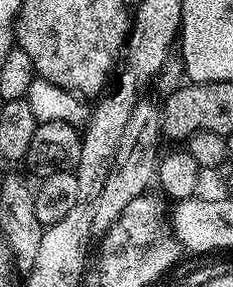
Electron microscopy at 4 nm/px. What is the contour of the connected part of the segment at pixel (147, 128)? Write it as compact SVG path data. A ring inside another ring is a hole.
M147 101L136 104L134 113L130 113L130 121L126 121L126 133L122 133L122 141L118 141L118 153L114 153L114 165L110 169L110 177L106 177L106 186L98 193L98 201L94 205L93 236L103 237L105 233L122 217L126 205L134 201L134 197L145 194L148 186L153 186L156 177L156 166L160 164L162 148L162 111Z

